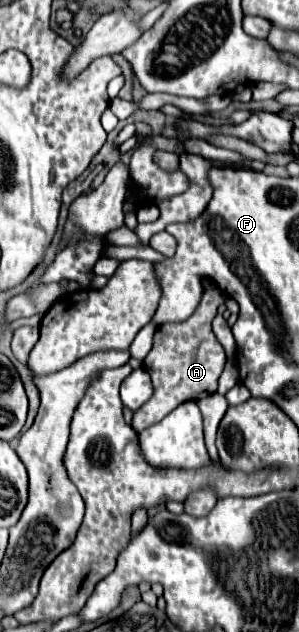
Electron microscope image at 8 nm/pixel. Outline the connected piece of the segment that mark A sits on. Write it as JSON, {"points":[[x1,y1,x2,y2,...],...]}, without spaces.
{"points":[[206,289,199,303,199,311,193,315,197,325,189,327,199,331,155,331,153,347,143,359,143,367,151,375,153,397,133,413,131,427,137,433,159,423,181,403,197,401,217,391,217,379,225,367,225,351,221,349,221,345,217,345,217,337,213,337,211,321,217,315,217,307,221,303,225,303,225,293,221,293,219,289]]}

